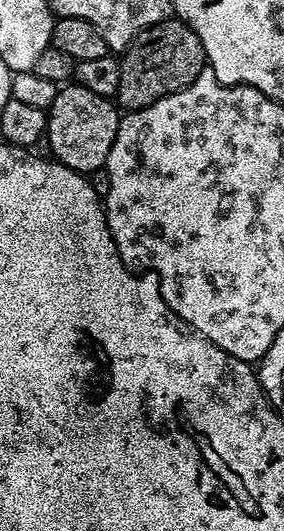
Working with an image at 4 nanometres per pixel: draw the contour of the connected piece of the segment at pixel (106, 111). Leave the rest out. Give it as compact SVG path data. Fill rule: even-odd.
M71 82L59 87L48 110L44 140L54 151L51 152L53 159L77 172L93 174L106 167L108 150L112 150L112 142L116 142L119 119L120 112L113 99L92 94L92 90Z

